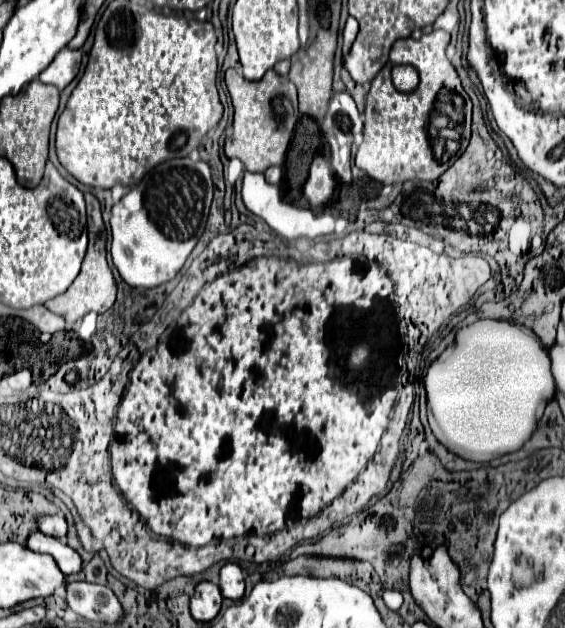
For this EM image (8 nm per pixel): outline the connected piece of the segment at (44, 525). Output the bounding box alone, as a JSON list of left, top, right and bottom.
[37,514,67,538]

